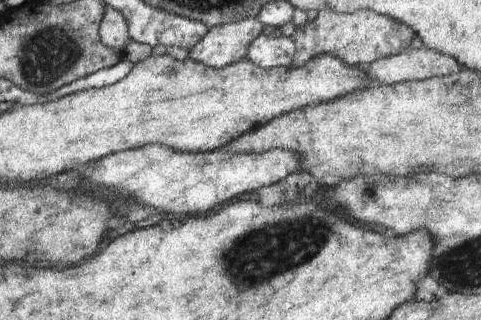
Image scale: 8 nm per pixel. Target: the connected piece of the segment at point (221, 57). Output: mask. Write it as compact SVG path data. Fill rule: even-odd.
M258 18L242 19L234 23L211 27L204 37L191 47L187 58L212 69L222 69L240 63L254 39L264 33Z

